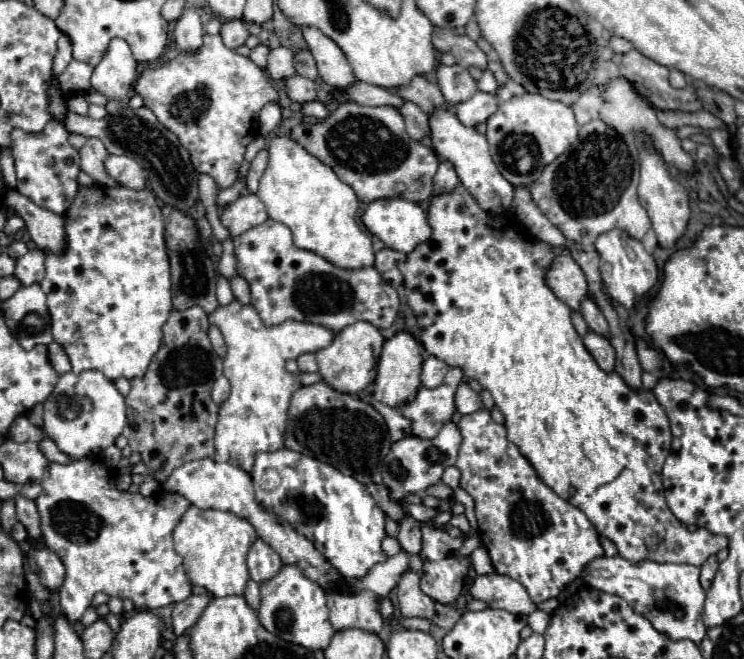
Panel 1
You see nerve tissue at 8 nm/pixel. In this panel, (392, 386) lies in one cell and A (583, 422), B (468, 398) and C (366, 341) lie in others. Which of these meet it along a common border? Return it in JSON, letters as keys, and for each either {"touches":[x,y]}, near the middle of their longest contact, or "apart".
{"A":{"touches":[420,344]},"B":"apart","C":{"touches":[377,363]}}

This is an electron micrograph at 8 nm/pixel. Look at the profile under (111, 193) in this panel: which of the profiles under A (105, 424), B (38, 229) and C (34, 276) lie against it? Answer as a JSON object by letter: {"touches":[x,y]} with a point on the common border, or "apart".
{"A":{"touches":[95,370]},"B":{"touches":[66,240]},"C":{"touches":[44,267]}}

